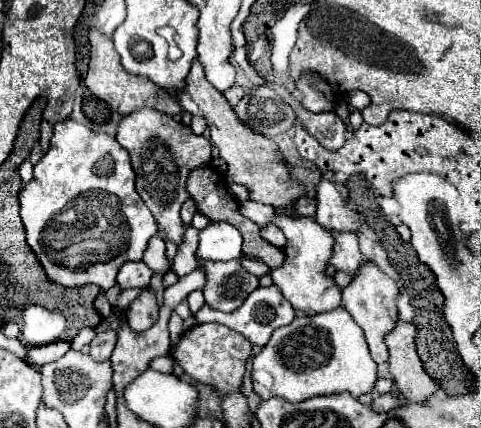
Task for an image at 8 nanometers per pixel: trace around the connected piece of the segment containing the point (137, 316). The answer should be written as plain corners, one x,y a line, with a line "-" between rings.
145,287
139,297
127,309
127,323
133,331
149,329
159,317
159,305
155,299
155,291

